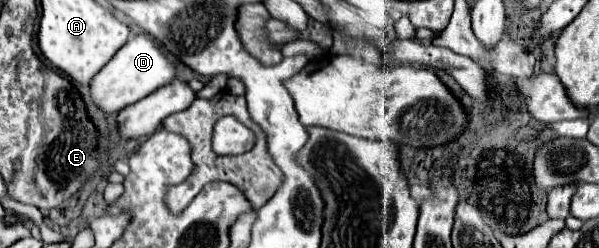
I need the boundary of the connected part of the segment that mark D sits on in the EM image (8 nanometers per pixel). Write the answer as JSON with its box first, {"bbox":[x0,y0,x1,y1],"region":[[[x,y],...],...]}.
{"bbox":[92,33,176,113],"region":[[[138,33],[128,43],[112,57],[110,63],[100,69],[92,83],[92,99],[102,107],[106,113],[116,113],[124,109],[126,105],[132,105],[146,97],[148,93],[156,91],[162,85],[168,85],[176,75],[176,65],[166,57],[166,53],[160,49],[160,45],[148,35],[148,33]]]}

